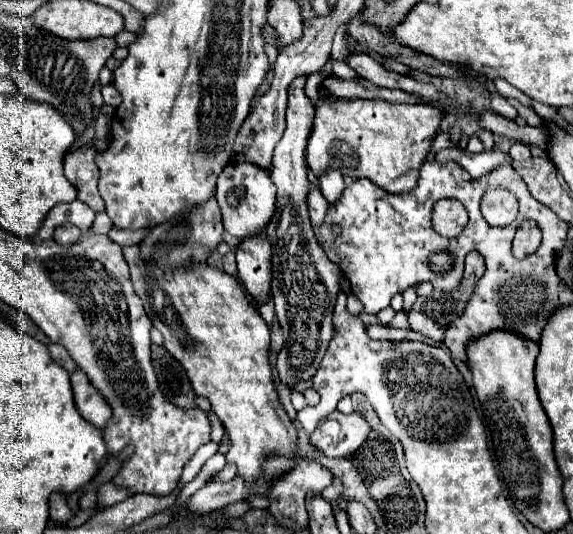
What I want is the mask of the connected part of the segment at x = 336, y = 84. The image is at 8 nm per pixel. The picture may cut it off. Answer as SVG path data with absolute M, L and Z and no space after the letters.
M327 78L325 86L337 94L339 98L373 98L373 100L385 100L385 102L421 102L415 94L403 92L403 90L389 90L383 86L377 86L373 82L365 82L365 78L355 78L355 80L343 80L343 78Z

